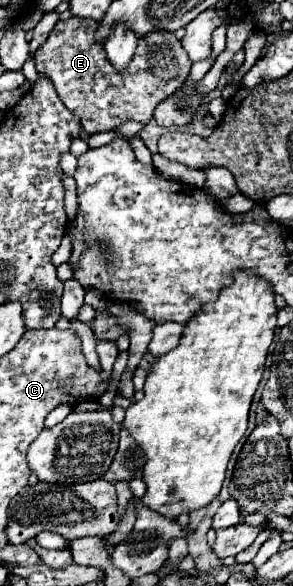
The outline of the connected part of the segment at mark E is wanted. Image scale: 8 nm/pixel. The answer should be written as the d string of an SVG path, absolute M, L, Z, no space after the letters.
M71 16L65 22L57 22L49 38L33 54L37 70L51 78L61 102L81 120L87 134L109 132L125 120L137 120L147 124L153 116L155 106L181 88L191 70L191 60L187 58L181 42L171 32L153 32L147 40L139 40L135 60L123 76L107 64L103 48L91 44L91 32L95 20Z

